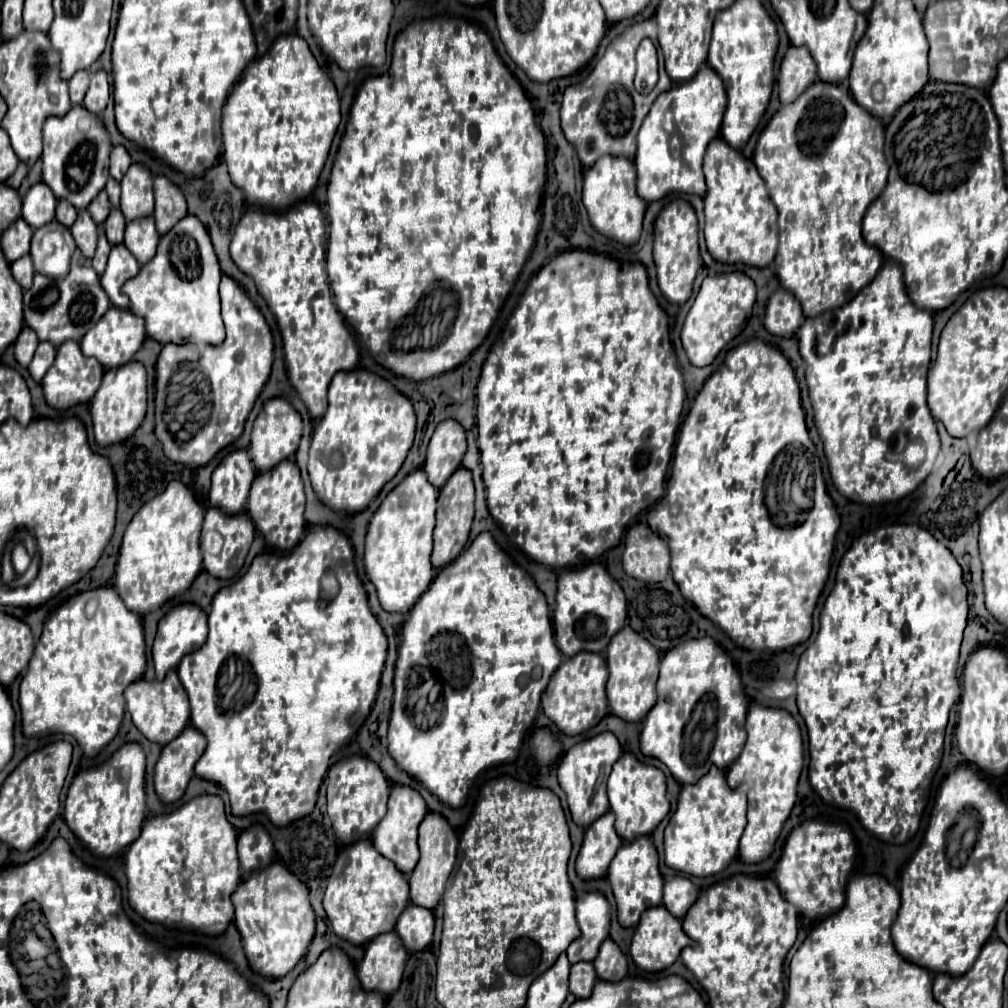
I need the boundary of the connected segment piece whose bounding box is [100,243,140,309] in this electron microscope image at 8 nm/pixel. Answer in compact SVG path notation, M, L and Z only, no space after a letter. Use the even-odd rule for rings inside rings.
M122 243L112 245L108 265L100 277L100 283L102 283L102 287L114 307L120 307L120 309L128 307L128 295L122 291L122 285L130 277L134 277L138 273L138 269L140 269L140 265L132 257L132 253L128 253L126 245L122 245Z

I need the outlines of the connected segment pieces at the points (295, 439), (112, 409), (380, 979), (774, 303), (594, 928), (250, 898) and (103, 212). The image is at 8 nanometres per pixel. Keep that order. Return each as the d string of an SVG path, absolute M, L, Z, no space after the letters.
M272 397L264 403L262 411L258 413L256 421L254 421L254 429L252 429L252 439L248 445L250 457L256 465L258 471L268 471L272 467L276 467L280 461L292 457L292 453L296 453L298 443L302 437L302 419L300 413L284 399L280 397Z
M128 361L124 369L106 369L96 397L89 403L98 445L112 445L128 439L146 415L146 369L138 361Z
M394 931L380 933L364 947L364 959L358 965L358 979L364 989L392 995L402 979L408 951Z
M778 289L768 299L764 325L770 333L790 337L802 325L802 319L804 319L804 315L802 315L800 303L796 301L796 297L792 297L792 293L788 293L784 289Z
M586 891L576 895L576 919L580 937L568 945L566 953L570 963L592 961L600 943L610 933L610 903L600 891Z
M272 863L260 873L250 873L232 893L232 903L250 967L270 979L292 971L314 937L314 911L308 901L308 887L294 873L288 873L284 865Z
M102 189L98 195L96 195L96 199L88 205L88 213L92 215L92 219L96 221L96 223L104 223L106 221L106 217L108 217L108 213L110 213L110 199L108 199L108 195L106 195L106 191Z

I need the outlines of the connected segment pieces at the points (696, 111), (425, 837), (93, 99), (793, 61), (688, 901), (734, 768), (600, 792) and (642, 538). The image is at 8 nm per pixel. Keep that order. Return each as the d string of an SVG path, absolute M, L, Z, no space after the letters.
M702 65L692 81L676 83L668 93L656 97L644 125L638 131L638 151L634 165L638 171L638 195L646 201L658 201L670 191L704 195L702 157L708 143L720 133L722 115L726 109L724 83L716 77L710 65Z
M430 811L424 817L424 821L420 823L418 845L420 845L420 861L408 877L408 881L410 881L410 901L414 905L434 909L438 905L438 901L444 893L446 881L448 881L448 877L454 869L456 855L458 855L458 837L456 837L456 831L448 825L448 821L440 813Z
M98 69L96 73L92 73L90 77L90 87L86 91L84 97L84 107L92 113L100 113L110 97L110 83L108 83L108 73L104 69Z
M790 45L780 63L780 75L778 75L780 103L796 101L796 97L812 81L816 81L816 63L812 61L812 55L808 53L808 49Z
M672 877L664 883L664 907L678 919L686 915L690 905L698 899L698 889L688 877Z
M752 703L746 717L748 741L740 757L728 767L726 779L730 787L748 785L748 825L740 839L740 857L746 863L758 863L766 859L782 831L796 803L796 785L804 765L802 733L796 719L786 709L764 707Z
M610 731L598 733L592 739L580 741L566 751L566 755L558 767L558 781L560 781L562 789L566 791L568 807L578 825L588 827L600 815L604 815L608 811L610 805L608 805L608 795L606 795L606 781L608 781L612 763L620 757L620 753L622 753L622 747L620 747L618 739L614 737L614 733L610 733Z
M636 523L626 533L622 565L630 577L646 583L658 583L670 571L668 543L646 523Z

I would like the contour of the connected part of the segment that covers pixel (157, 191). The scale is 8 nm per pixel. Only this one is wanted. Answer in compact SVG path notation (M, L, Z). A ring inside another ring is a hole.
M164 175L154 177L154 199L156 199L154 207L156 229L160 235L164 235L178 223L178 219L186 215L186 199L180 187L174 185Z

